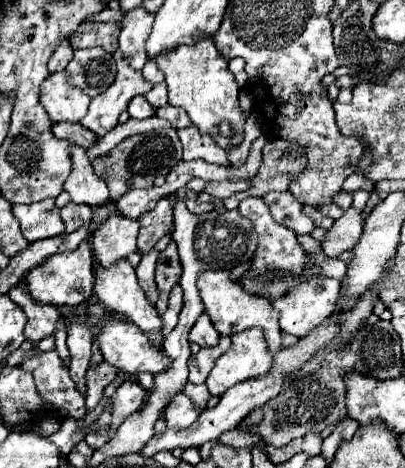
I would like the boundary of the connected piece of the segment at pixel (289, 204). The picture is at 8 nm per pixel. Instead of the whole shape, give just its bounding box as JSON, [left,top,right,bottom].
[262,191,314,235]

